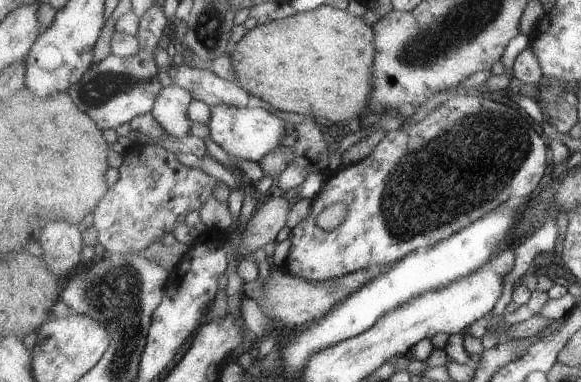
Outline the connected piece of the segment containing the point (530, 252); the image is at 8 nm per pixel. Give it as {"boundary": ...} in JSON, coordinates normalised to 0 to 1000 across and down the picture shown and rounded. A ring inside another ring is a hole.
{"boundary":[[[945,571],[938,592],[928,597],[919,615],[907,620],[902,636],[886,641],[890,691],[886,691],[886,707],[869,733],[869,764],[859,796],[845,814],[845,830],[869,819],[869,806],[883,785],[888,741],[912,709],[916,683],[926,665],[947,657],[954,647],[960,615],[962,594],[957,571]]]}

